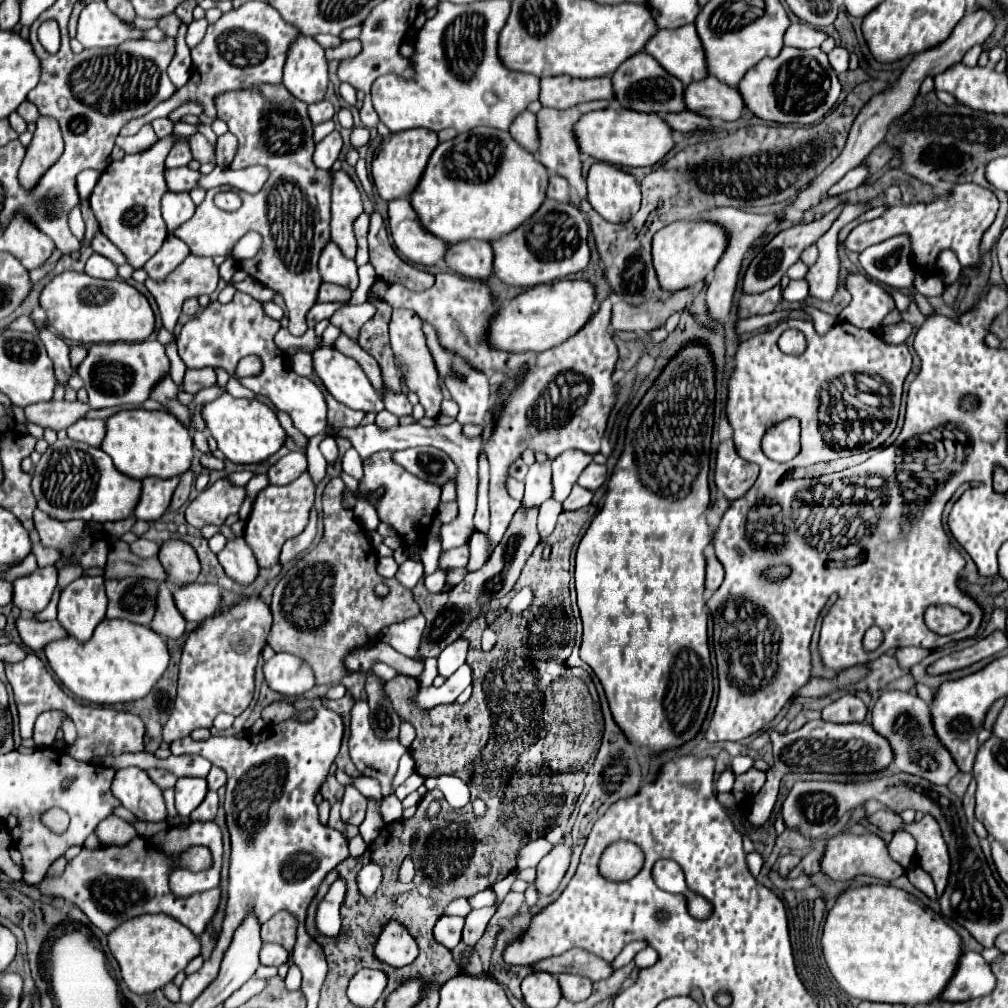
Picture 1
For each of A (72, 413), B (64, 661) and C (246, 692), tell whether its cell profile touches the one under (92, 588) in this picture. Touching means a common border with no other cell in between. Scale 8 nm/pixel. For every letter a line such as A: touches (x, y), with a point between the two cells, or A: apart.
A: apart
B: touches (90, 637)
C: apart

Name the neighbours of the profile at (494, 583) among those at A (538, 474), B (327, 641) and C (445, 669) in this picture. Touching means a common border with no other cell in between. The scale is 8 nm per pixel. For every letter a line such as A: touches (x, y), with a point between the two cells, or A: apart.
A: touches (529, 506)
B: touches (415, 601)
C: touches (445, 647)

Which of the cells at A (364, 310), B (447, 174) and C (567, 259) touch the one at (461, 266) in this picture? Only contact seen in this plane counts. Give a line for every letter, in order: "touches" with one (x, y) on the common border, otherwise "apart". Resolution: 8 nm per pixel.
A: apart
B: touches (468, 239)
C: touches (492, 256)

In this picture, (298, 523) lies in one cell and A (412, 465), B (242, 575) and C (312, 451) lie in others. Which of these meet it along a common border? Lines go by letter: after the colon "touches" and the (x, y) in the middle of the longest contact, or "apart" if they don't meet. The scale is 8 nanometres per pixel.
A: apart
B: touches (251, 550)
C: touches (311, 477)

